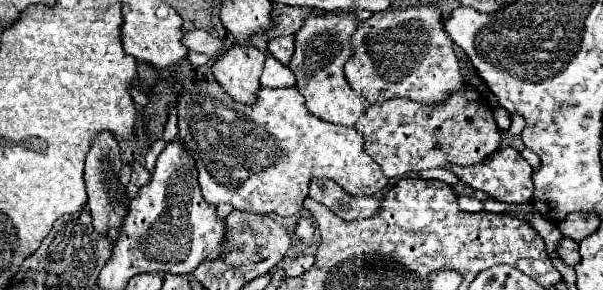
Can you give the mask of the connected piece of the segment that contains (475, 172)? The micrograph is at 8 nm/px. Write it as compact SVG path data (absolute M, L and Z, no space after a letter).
M505 147L499 149L497 153L493 153L491 157L487 157L487 161L475 165L475 167L453 167L453 173L465 181L467 185L481 189L485 193L489 193L493 199L503 201L503 203L531 203L533 199L533 169L529 167L529 163L521 157L521 153L513 147Z

